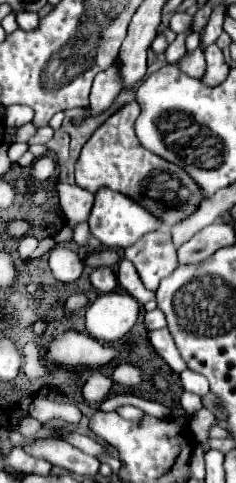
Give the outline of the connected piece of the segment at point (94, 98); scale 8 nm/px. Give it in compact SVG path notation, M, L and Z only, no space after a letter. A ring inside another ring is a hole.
M112 64L108 70L100 72L94 78L92 92L90 92L92 114L106 112L110 108L110 104L114 102L114 98L118 96L118 90L120 90L120 80L118 80L118 72L116 72L116 64Z

